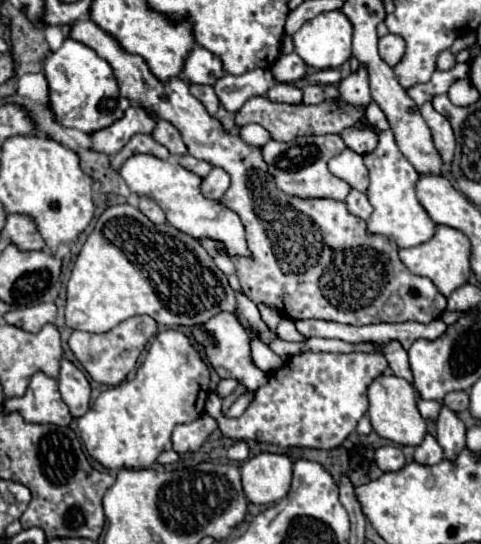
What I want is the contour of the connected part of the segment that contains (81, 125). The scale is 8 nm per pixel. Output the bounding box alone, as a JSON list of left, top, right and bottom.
[44,38,130,134]

